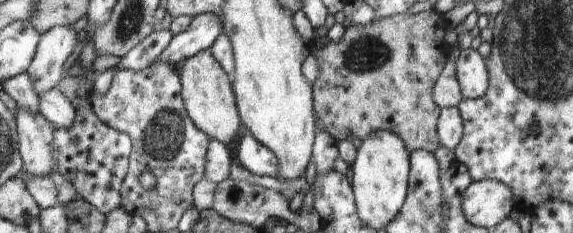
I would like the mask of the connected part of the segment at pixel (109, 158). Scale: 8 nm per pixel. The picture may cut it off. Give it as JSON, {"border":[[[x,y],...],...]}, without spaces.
{"border":[[[87,97],[74,98],[72,104],[76,109],[73,125],[69,129],[55,129],[53,146],[58,159],[55,171],[75,186],[83,200],[107,215],[121,207],[120,187],[128,170],[132,139],[99,119]]]}

